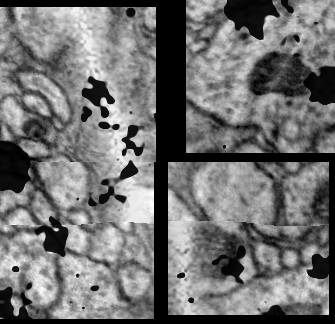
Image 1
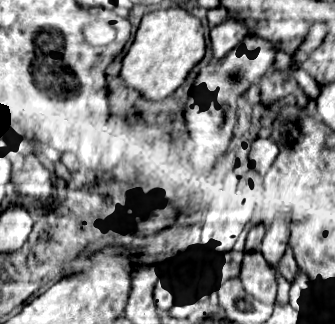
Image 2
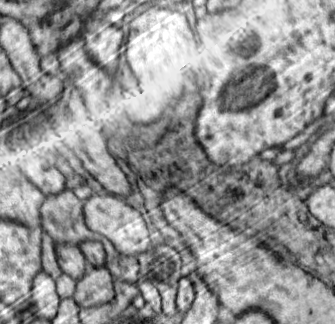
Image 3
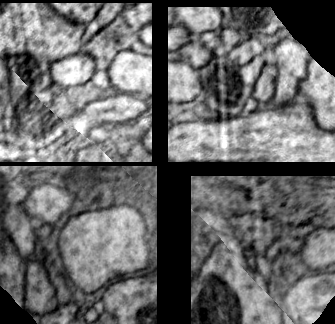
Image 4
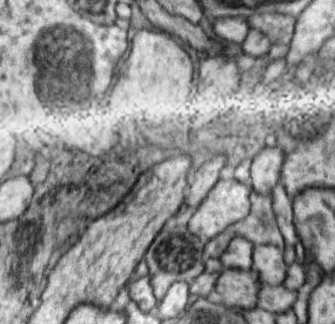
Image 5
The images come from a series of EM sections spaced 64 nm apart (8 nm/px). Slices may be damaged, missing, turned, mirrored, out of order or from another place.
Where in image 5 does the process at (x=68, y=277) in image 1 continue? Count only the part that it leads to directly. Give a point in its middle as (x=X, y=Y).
(x=328, y=144)

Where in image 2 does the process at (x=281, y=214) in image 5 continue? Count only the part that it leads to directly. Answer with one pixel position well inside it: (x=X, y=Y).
(x=288, y=269)

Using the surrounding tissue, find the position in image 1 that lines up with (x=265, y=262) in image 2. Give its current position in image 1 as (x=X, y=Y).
(x=9, y=202)

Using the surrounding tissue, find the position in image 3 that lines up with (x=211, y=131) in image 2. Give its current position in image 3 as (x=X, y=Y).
(x=92, y=153)

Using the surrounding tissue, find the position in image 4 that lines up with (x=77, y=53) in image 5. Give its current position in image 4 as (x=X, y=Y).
(x=148, y=309)

